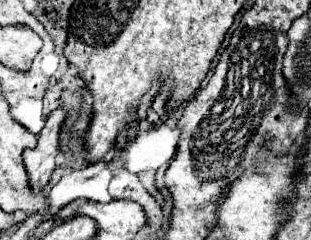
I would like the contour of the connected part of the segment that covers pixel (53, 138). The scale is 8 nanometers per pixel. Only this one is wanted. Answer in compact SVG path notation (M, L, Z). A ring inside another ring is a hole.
M55 109L49 117L45 127L39 133L39 143L35 149L25 149L23 151L23 161L25 169L29 175L29 185L33 191L41 191L57 167L55 155L57 155L57 137L61 123L65 121L65 109Z

